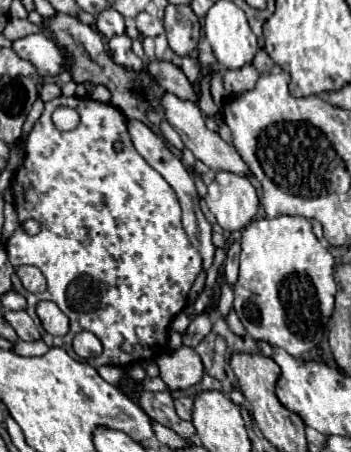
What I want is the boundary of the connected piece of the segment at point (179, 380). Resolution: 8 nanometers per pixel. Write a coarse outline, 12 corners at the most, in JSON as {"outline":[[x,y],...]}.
{"outline":[[180,347],[156,359],[172,391],[202,381],[202,359]]}

